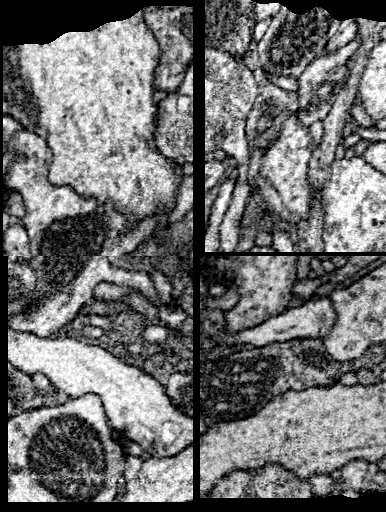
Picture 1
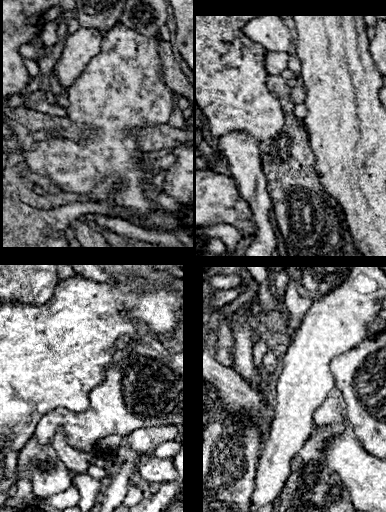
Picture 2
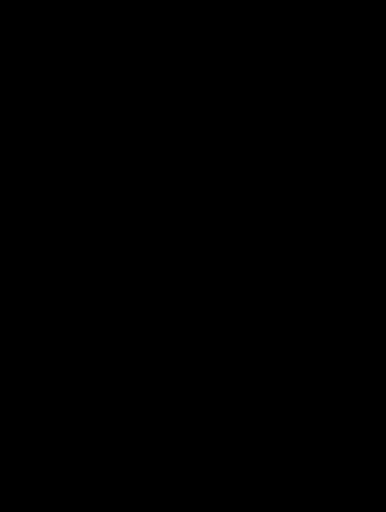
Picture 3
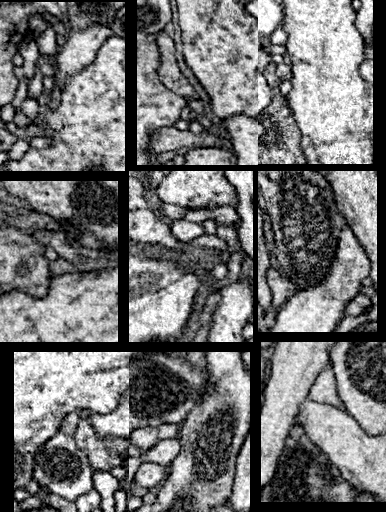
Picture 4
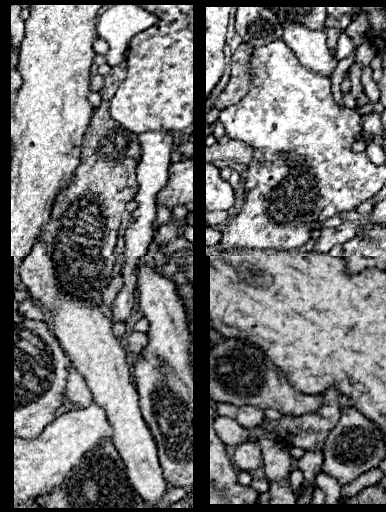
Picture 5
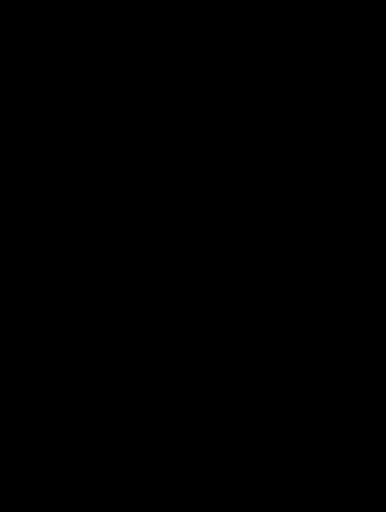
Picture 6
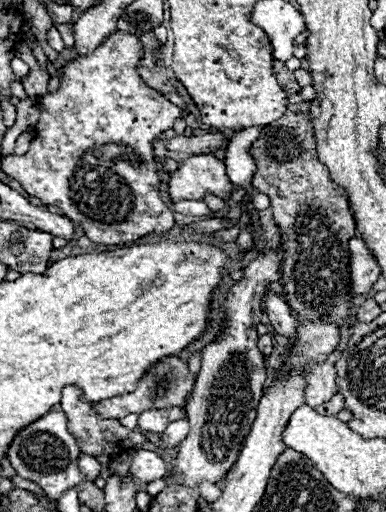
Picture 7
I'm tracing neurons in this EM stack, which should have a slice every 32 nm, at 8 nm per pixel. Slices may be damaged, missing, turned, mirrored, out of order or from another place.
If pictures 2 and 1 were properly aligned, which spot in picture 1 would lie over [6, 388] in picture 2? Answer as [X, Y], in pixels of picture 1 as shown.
[75, 104]

